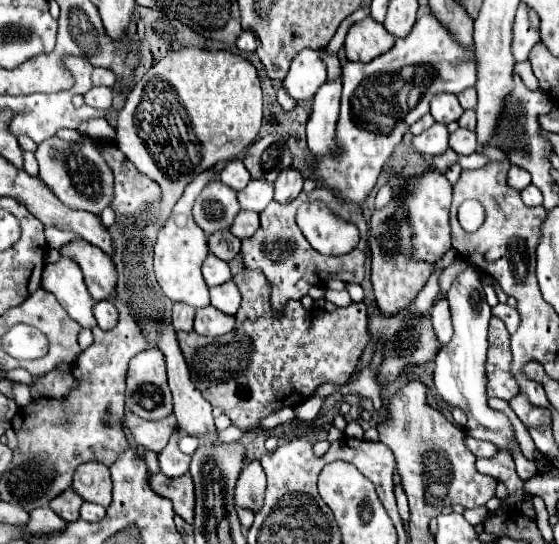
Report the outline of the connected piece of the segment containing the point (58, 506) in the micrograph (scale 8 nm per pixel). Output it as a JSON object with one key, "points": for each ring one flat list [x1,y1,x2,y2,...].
{"points":[[69,488,67,492,63,492,63,494,59,494,55,500,51,500,51,510,57,514,57,516,61,516,63,520,67,520,67,522,75,522,77,518,79,518,79,508,81,508,81,504,83,504,83,498,77,494,77,492,73,492,73,488]]}

